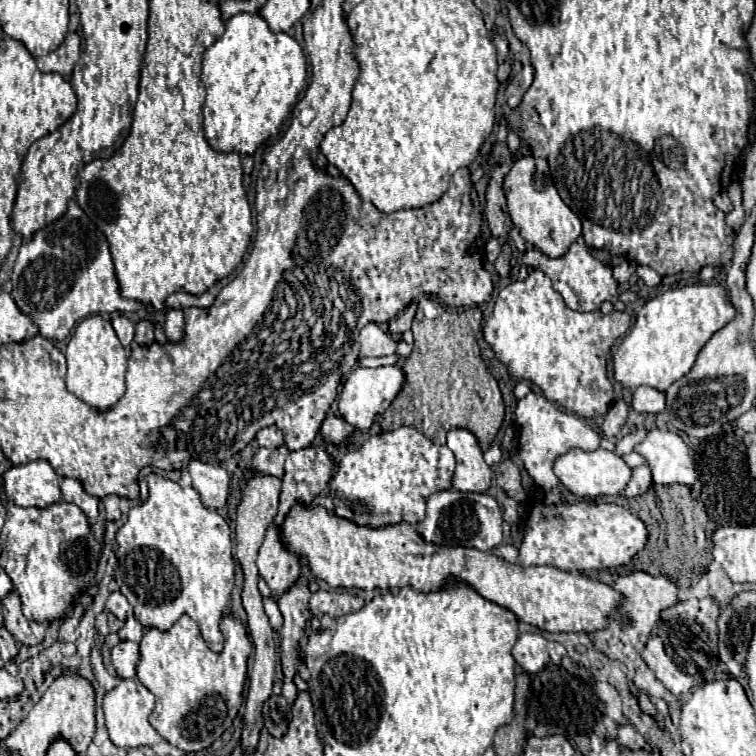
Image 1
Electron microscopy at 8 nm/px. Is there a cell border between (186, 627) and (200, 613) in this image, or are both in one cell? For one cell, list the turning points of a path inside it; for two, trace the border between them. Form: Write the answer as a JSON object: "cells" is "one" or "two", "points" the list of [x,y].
{"cells":"two","points":[[147,630],[155,628],[160,630],[160,632],[167,632],[183,615],[188,615],[198,625],[208,648],[211,648],[212,652],[217,653]]}

